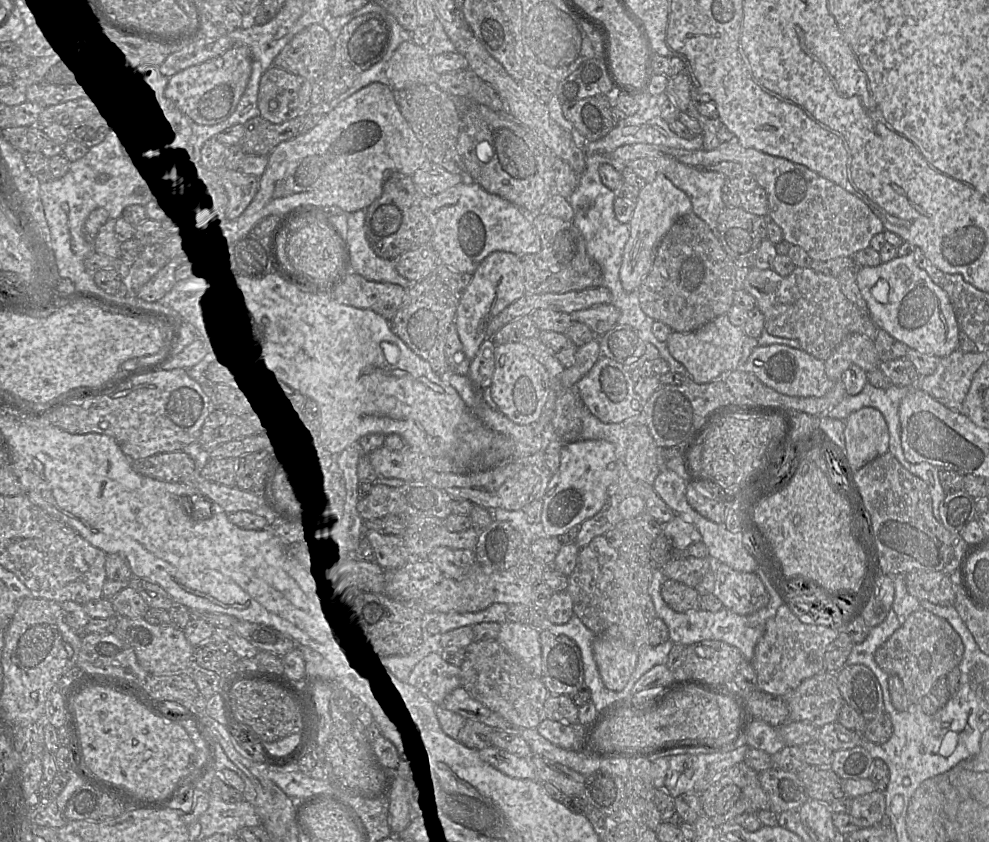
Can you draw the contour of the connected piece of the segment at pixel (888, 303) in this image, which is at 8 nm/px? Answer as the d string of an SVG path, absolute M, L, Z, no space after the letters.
M913 253L878 266L857 267L856 281L869 315L879 329L923 354L943 358L958 349L960 328L950 299L917 265Z

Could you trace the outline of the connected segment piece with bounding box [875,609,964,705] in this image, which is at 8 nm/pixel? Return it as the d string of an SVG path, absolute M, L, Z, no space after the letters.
M919 609L908 616L905 622L875 652L877 664L888 674L897 675L906 690L910 705L919 703L930 694L936 681L958 667L964 654L964 645L959 634L941 617Z

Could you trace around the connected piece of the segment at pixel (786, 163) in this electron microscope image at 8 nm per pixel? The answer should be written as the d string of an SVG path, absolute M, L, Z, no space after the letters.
M736 140L722 143L710 151L635 143L620 146L608 155L625 163L641 157L654 158L668 155L691 167L710 168L722 161L741 164L766 191L769 205L768 217L782 229L783 239L791 245L803 248L812 260L827 261L840 257L852 257L859 250L869 247L871 238L875 234L885 230L882 221L865 202L839 185L803 165L753 148L746 148Z

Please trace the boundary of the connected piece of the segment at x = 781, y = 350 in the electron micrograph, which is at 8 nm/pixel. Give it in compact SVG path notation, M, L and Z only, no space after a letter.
M771 344L756 347L747 362L738 369L754 374L758 380L777 392L792 397L823 397L834 386L825 372L825 361L819 360L802 349L796 349L783 344Z

